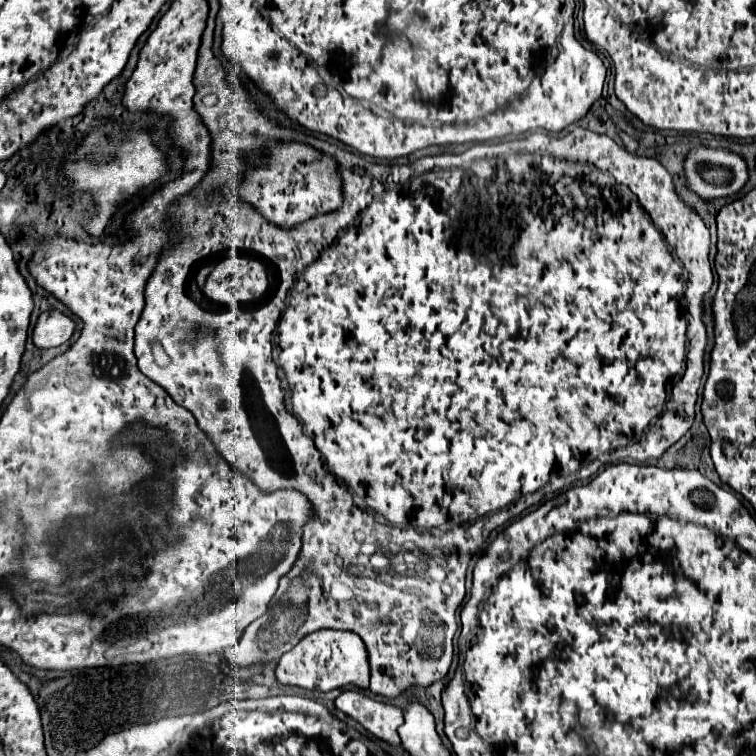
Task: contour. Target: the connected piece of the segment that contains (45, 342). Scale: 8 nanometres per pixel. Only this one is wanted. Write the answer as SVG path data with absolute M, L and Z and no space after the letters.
M45 311L35 329L33 329L33 343L41 349L51 349L67 343L75 331L75 321L61 311Z

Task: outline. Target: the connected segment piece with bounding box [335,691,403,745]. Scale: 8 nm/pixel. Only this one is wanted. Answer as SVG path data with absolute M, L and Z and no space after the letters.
M343 691L337 697L335 707L353 717L355 721L359 721L375 737L391 745L399 745L397 729L403 723L403 711L397 705L377 701L361 691Z

